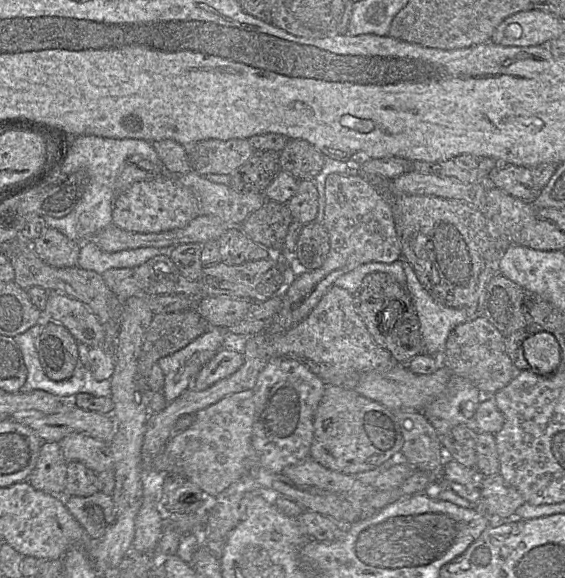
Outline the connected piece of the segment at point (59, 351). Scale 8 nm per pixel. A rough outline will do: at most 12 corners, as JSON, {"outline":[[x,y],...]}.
{"outline":[[58,322],[45,324],[36,351],[45,375],[69,379],[78,342]]}

